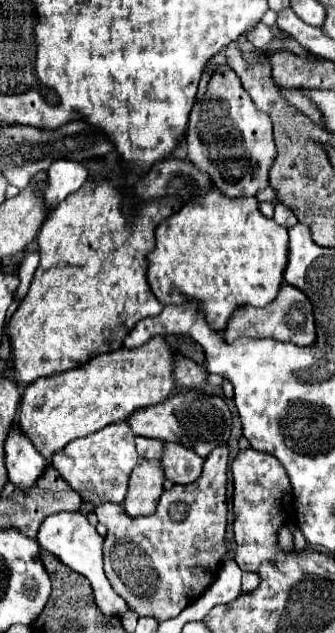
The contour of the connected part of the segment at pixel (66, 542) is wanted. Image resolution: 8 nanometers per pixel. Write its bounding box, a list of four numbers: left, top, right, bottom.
[38,512,128,616]

